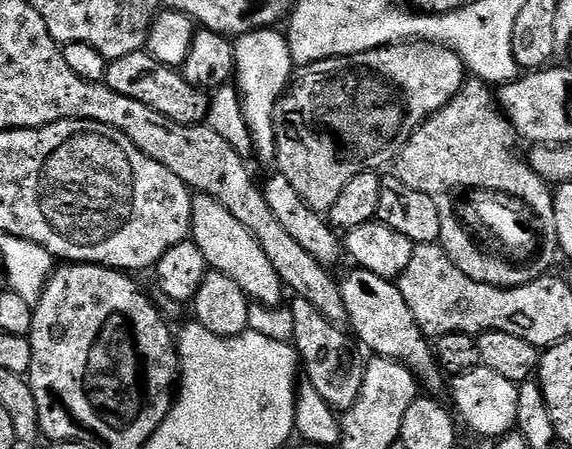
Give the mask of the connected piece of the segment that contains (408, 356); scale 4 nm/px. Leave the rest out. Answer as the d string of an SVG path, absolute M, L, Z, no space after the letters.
M350 268L350 273L340 278L343 303L347 306L349 316L348 328L352 336L362 346L366 345L370 354L379 357L390 357L400 365L406 365L417 377L422 386L425 385L430 394L437 395L441 389L443 374L437 363L437 355L430 338L415 323L415 315L411 315L411 307L407 307L407 299L399 291L399 287L390 278L380 277L366 269Z

